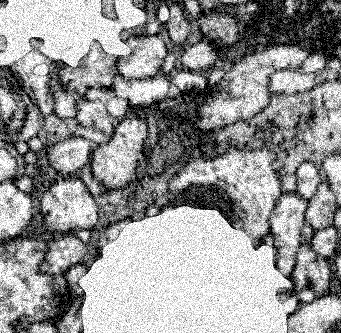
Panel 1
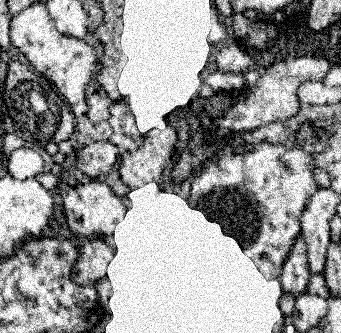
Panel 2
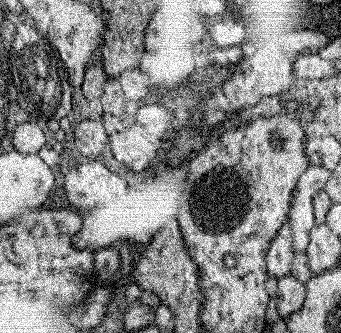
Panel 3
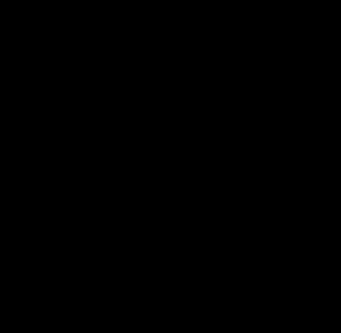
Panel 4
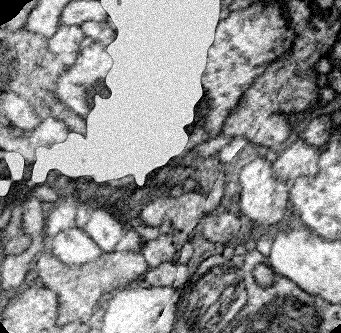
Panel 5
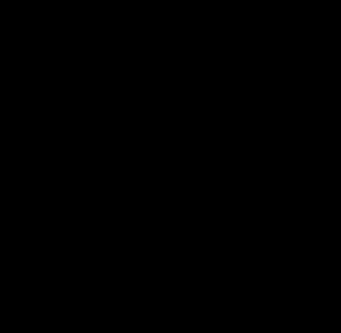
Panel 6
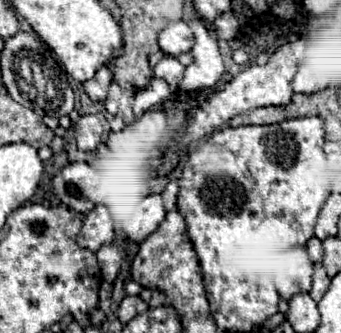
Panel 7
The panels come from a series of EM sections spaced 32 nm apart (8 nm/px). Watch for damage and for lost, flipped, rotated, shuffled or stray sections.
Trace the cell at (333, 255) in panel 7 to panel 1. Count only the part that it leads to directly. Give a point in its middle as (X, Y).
(312, 277)

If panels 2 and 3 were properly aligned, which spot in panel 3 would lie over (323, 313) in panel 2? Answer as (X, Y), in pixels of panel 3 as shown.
(301, 295)

